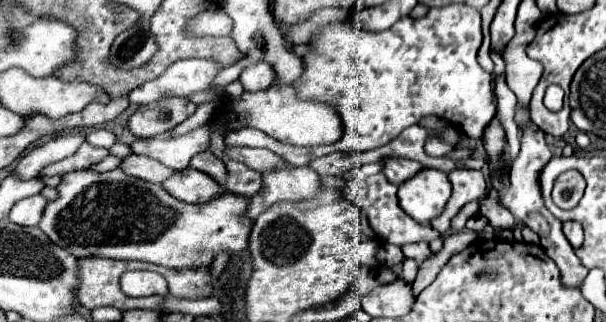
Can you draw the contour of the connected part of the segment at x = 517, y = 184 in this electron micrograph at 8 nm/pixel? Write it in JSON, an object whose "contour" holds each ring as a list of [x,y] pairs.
{"contour":[[[528,123],[526,129],[522,131],[522,149],[516,161],[512,161],[510,167],[510,187],[506,193],[502,193],[502,203],[506,205],[508,211],[512,211],[512,215],[516,217],[516,221],[524,223],[526,227],[530,227],[534,233],[538,233],[540,237],[540,245],[544,247],[546,255],[550,259],[554,259],[556,267],[562,273],[562,281],[568,287],[578,287],[580,281],[586,275],[586,269],[582,267],[580,259],[574,255],[574,249],[570,247],[570,243],[566,241],[564,233],[562,233],[562,221],[558,221],[546,207],[544,207],[544,199],[540,197],[540,171],[544,167],[544,163],[548,163],[548,159],[552,159],[550,147],[544,141],[544,131],[540,131],[534,123]]]}

